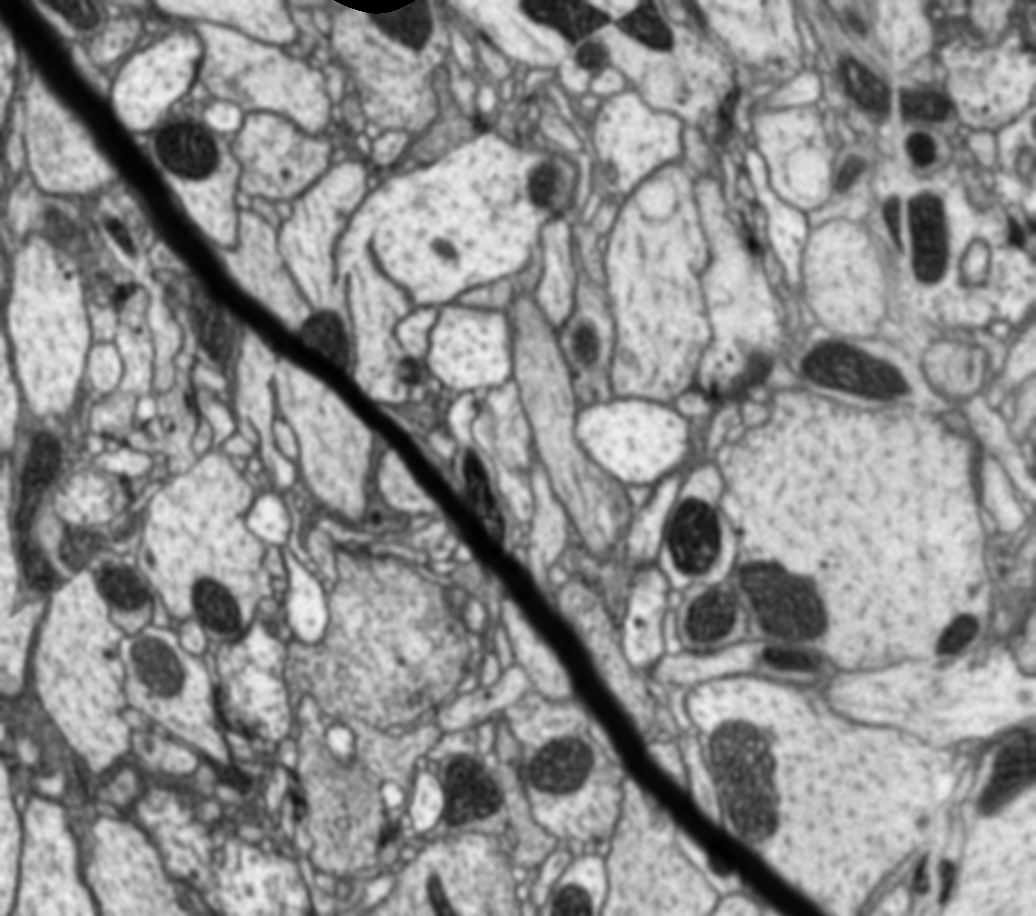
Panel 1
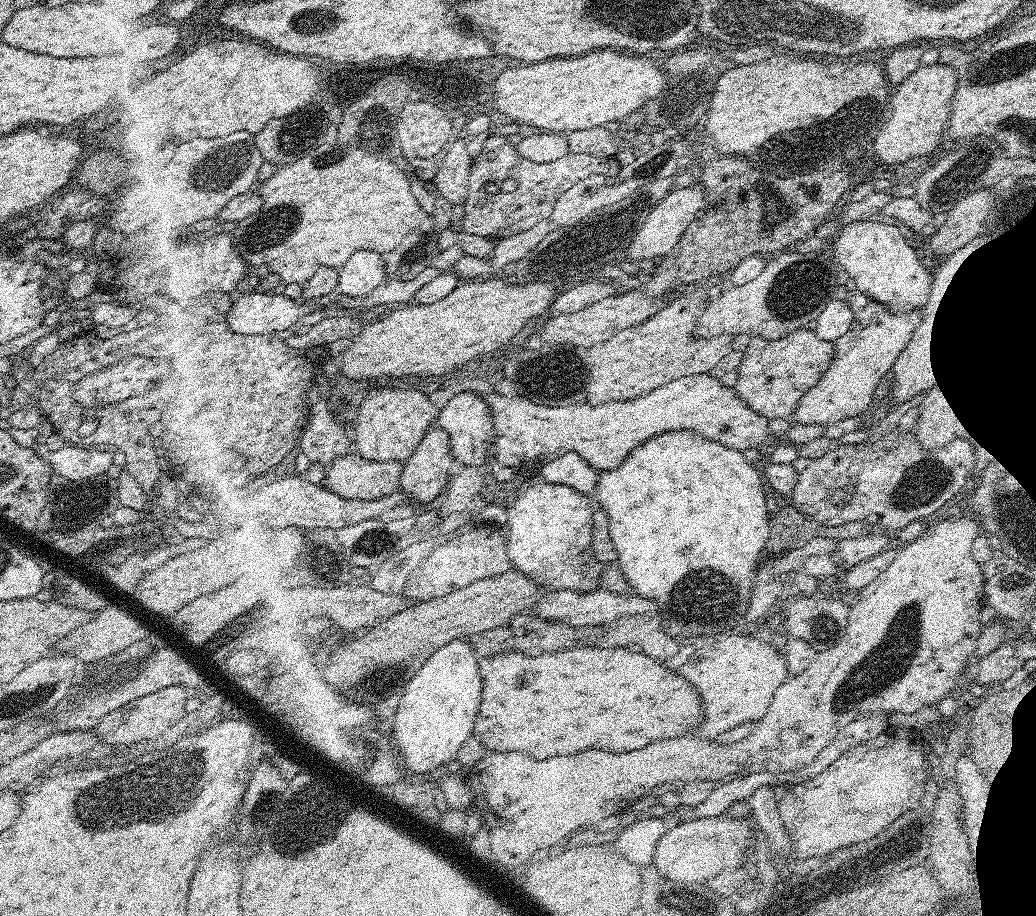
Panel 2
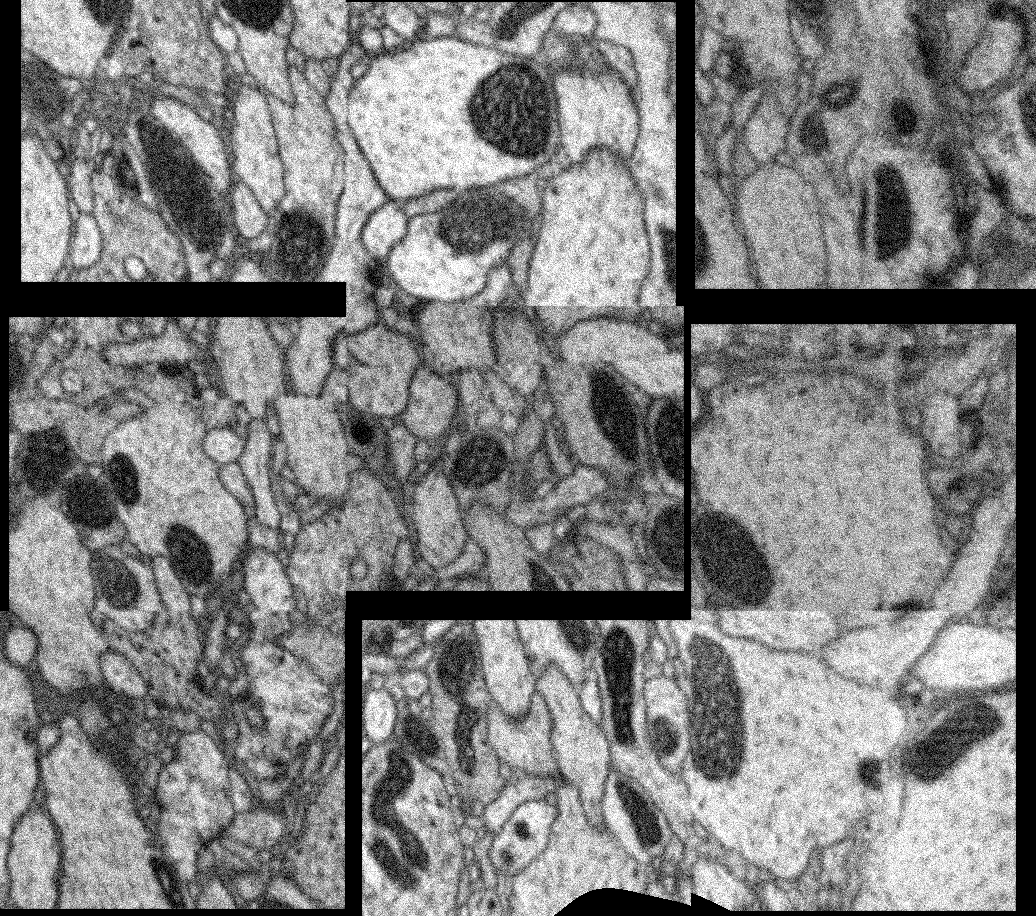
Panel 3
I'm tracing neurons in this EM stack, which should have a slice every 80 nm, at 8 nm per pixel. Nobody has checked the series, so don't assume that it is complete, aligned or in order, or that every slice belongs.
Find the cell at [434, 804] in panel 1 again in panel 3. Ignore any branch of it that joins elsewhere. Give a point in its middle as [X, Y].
[380, 711]

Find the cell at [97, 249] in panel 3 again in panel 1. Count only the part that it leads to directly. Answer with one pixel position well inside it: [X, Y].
[106, 368]

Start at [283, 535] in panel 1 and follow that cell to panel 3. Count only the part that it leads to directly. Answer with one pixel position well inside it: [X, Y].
[225, 445]

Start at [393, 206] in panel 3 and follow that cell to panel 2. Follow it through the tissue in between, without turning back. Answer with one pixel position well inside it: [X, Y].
[569, 469]

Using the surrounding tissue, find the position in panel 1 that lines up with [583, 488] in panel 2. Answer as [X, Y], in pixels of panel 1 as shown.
[435, 315]

